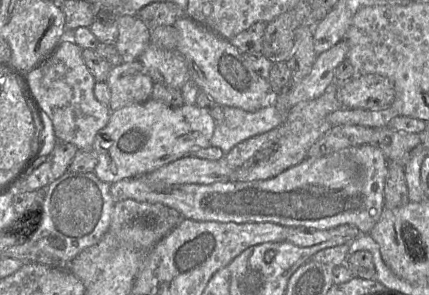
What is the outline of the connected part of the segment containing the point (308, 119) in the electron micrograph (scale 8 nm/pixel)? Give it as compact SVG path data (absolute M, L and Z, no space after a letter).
M337 82L329 85L325 92L313 100L298 103L286 114L284 120L285 134L278 140L277 151L266 161L245 164L236 169L231 181L255 181L273 178L287 169L301 163L307 158L310 147L321 138L331 127L327 116L343 108L340 101L340 85Z

